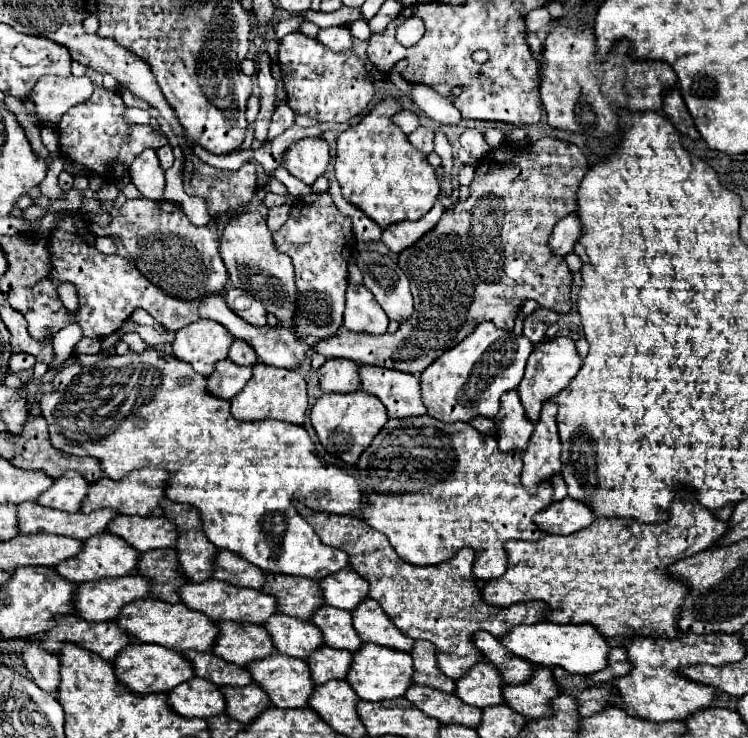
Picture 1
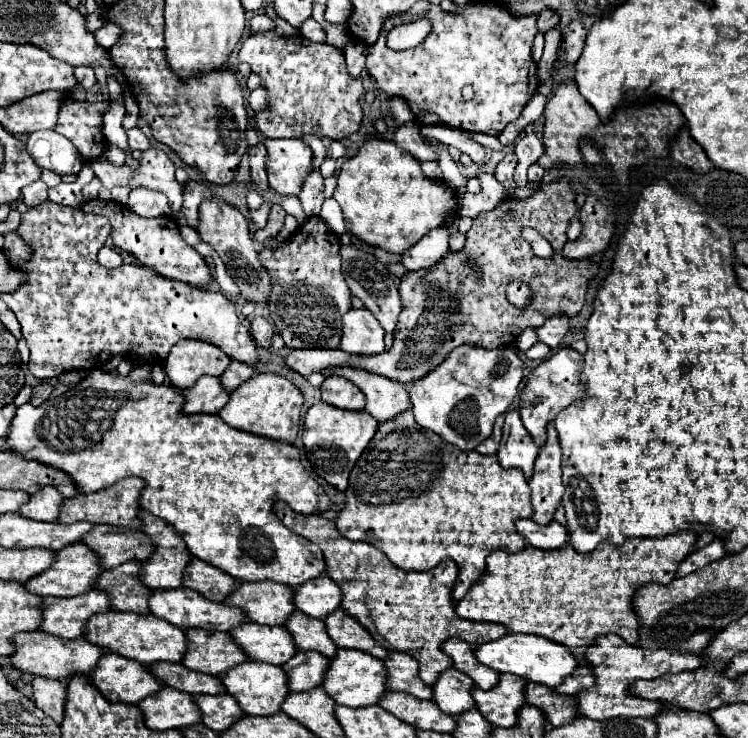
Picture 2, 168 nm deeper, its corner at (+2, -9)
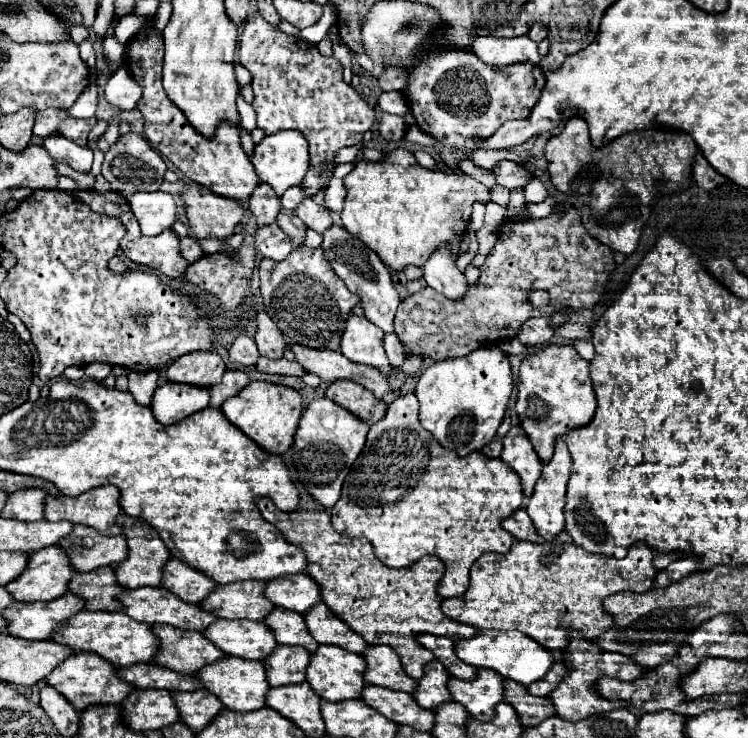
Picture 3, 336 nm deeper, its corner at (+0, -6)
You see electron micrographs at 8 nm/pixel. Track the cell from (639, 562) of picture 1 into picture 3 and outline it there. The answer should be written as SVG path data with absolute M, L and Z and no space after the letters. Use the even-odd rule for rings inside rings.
M519 540L511 546L507 554L483 554L471 566L471 584L465 596L447 598L441 602L441 610L447 618L475 626L479 630L495 628L495 630L519 630L525 636L533 638L545 650L561 650L565 648L567 634L577 630L585 640L593 640L599 634L607 632L613 626L613 618L603 612L601 602L617 592L647 592L653 588L653 578L657 570L653 568L653 550L645 544L635 544L623 560L613 560L603 554L589 554L575 544L555 546L555 544L535 544Z

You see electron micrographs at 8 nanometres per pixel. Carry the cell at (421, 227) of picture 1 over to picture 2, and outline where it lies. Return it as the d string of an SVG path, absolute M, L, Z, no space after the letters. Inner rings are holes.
M435 227L429 231L423 239L417 241L417 245L409 247L409 251L401 253L401 263L409 267L409 271L417 271L421 267L435 265L447 251L449 251L449 233L443 227Z

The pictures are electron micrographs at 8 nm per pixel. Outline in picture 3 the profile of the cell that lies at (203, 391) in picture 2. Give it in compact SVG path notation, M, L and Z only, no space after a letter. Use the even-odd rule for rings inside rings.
M167 382L155 390L149 406L155 420L169 426L191 416L193 412L207 408L207 404L209 404L207 388L193 388L189 384Z

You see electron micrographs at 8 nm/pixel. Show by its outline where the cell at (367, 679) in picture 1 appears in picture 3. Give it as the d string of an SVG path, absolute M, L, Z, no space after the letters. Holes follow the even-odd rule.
M319 646L309 660L307 672L305 672L305 680L307 684L313 688L313 692L321 698L321 700L329 700L329 702L343 702L343 700L351 700L351 698L359 698L365 680L363 680L363 670L365 670L365 660L359 654L347 652L343 648L327 648L327 646Z

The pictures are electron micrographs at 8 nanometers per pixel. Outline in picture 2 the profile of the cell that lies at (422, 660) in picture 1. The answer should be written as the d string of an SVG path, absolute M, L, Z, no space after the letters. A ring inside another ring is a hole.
M391 651L385 659L385 667L389 671L389 691L403 691L417 699L433 699L433 687L421 683L421 677L417 675L417 659L413 659L413 655Z

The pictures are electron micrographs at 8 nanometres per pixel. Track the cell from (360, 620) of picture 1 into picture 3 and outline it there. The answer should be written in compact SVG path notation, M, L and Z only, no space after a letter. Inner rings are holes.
M323 602L315 604L315 608L311 608L311 612L305 612L303 618L317 644L333 644L355 654L363 654L363 650L367 648L367 642L351 632L345 622L335 618Z

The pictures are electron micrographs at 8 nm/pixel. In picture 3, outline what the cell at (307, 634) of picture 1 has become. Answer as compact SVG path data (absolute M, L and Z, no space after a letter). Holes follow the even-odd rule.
M217 618L203 630L221 652L247 660L263 660L277 646L275 636L263 622L249 620L223 620Z

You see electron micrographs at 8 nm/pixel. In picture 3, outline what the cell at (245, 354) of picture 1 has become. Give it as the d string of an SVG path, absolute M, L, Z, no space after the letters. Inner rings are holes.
M227 370L223 374L223 380L209 388L209 394L211 394L211 400L209 400L209 406L213 408L221 408L221 404L231 398L231 396L237 396L237 392L243 390L243 386L249 384L249 376L247 372L241 372L241 370Z

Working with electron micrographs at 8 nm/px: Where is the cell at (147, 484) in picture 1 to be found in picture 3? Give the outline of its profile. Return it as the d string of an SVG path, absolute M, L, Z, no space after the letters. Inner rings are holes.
M105 484L105 486L97 486L89 492L83 492L75 498L67 498L67 496L47 496L45 498L45 520L57 522L57 520L67 520L71 524L81 524L81 526L91 526L95 528L99 534L103 536L119 536L121 528L115 524L115 518L121 514L121 506L119 506L119 490L117 486Z

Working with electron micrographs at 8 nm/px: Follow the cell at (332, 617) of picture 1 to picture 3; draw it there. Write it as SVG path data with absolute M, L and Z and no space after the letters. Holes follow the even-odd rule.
M273 608L265 618L263 624L273 632L277 644L289 646L303 646L307 652L315 652L317 644L311 638L305 620L299 612L291 612L285 608Z

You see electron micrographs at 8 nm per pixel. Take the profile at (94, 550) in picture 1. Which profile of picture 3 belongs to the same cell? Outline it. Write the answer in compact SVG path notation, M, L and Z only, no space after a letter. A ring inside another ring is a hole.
M57 546L41 548L39 552L29 554L23 574L7 584L7 592L17 602L49 602L67 592L67 584L75 570Z

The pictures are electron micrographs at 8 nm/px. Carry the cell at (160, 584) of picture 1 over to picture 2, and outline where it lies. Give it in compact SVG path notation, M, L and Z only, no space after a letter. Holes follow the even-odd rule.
M127 561L115 569L107 569L101 573L95 589L109 593L113 609L147 615L151 613L149 595L153 595L153 589L145 587L139 571L141 561Z

